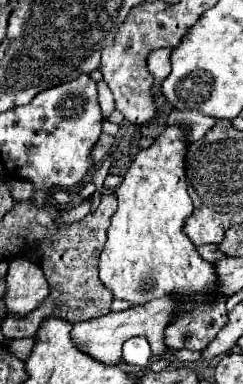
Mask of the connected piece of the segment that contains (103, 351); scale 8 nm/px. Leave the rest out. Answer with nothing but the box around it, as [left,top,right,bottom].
[70,297,178,365]

